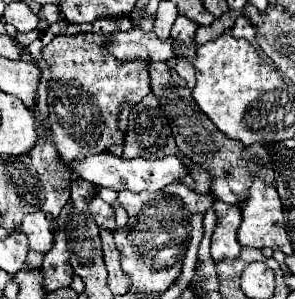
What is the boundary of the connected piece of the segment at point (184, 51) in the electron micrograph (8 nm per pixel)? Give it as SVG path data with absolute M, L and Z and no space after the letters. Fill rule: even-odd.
M179 16L173 24L173 30L171 30L171 36L173 40L177 40L177 44L181 44L179 48L179 58L187 58L187 60L193 60L195 56L195 48L193 48L193 36L195 36L195 30L197 30L197 22L187 18L187 16Z

